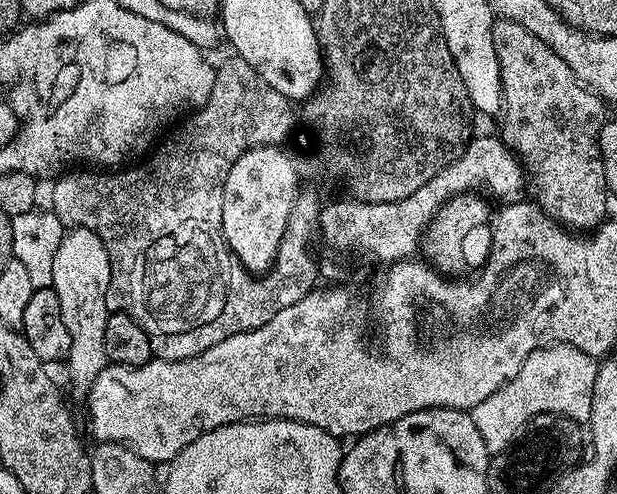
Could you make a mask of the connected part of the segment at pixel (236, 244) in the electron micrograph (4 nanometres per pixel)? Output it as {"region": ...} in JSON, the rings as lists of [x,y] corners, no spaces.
{"region":[[[262,144],[258,148],[250,148],[228,170],[228,178],[224,182],[222,195],[222,233],[226,246],[235,261],[251,274],[261,274],[273,268],[274,259],[280,246],[280,238],[284,238],[284,226],[288,222],[288,214],[292,210],[295,198],[300,194],[300,184],[295,179],[295,163],[291,161],[290,150],[276,144]]]}

